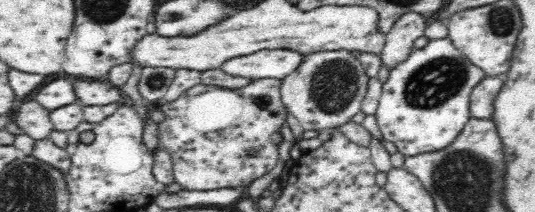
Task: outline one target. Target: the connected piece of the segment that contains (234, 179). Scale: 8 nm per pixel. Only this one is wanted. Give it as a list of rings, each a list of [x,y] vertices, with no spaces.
[[[273,78],[253,79],[251,84],[239,89],[209,87],[200,83],[173,102],[159,103],[165,114],[165,119],[157,123],[159,147],[172,156],[175,182],[188,191],[249,187],[254,180],[271,172],[280,158],[277,144],[271,142],[271,134],[281,132],[288,112],[280,95],[281,84],[281,80]]]

